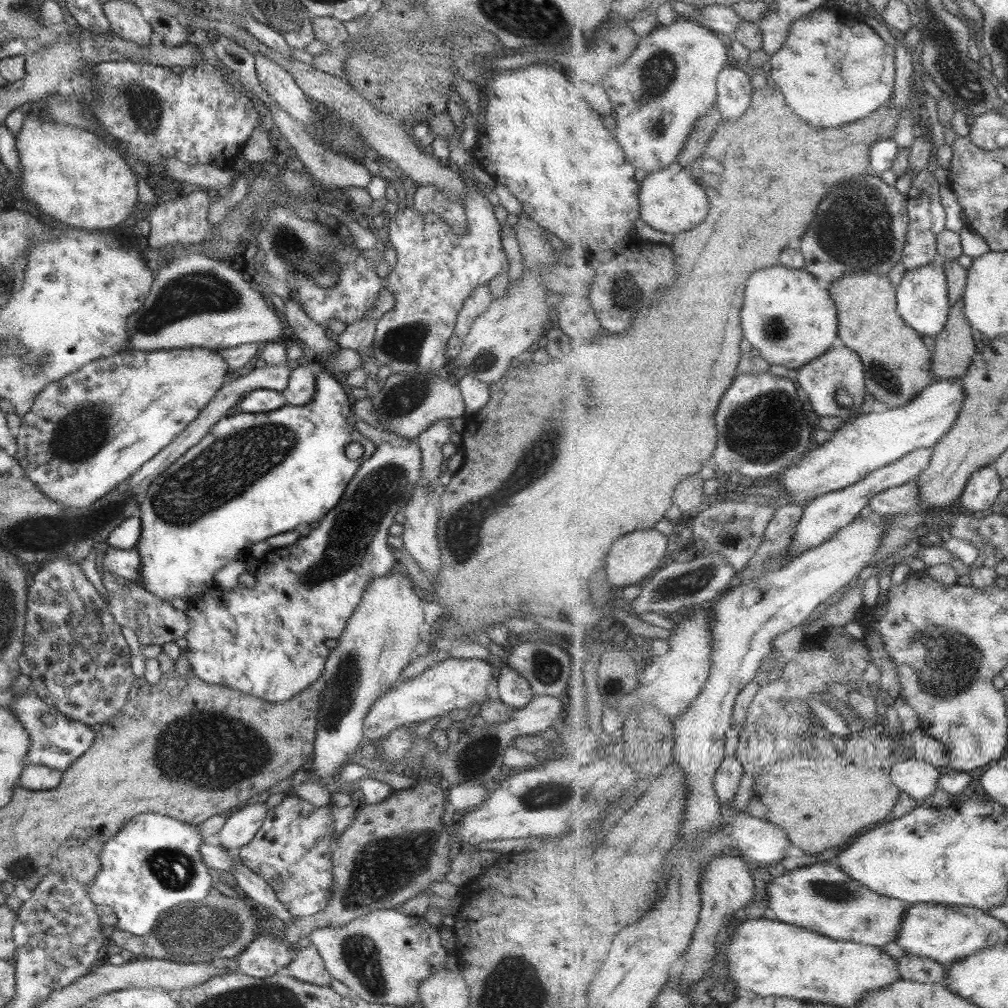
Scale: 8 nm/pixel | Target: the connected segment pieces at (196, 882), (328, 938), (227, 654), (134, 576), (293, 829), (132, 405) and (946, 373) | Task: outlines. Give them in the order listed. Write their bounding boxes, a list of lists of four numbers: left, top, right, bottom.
[[86,812,211,936],[307,909,447,1005],[183,419,420,703],[102,548,140,582],[235,797,334,917],[12,347,229,510],[932,300,977,379]]

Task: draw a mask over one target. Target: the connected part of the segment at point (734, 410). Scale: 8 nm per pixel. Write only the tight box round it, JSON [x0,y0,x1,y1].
[712,372,818,482]

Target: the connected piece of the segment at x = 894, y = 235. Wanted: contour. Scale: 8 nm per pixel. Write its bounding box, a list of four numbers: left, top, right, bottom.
[799,174,910,291]

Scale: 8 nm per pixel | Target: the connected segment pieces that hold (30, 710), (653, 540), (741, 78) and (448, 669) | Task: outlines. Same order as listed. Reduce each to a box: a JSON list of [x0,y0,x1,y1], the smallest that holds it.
[[7,688,94,772],[605,528,671,586],[718,67,754,120],[363,659,493,743]]

